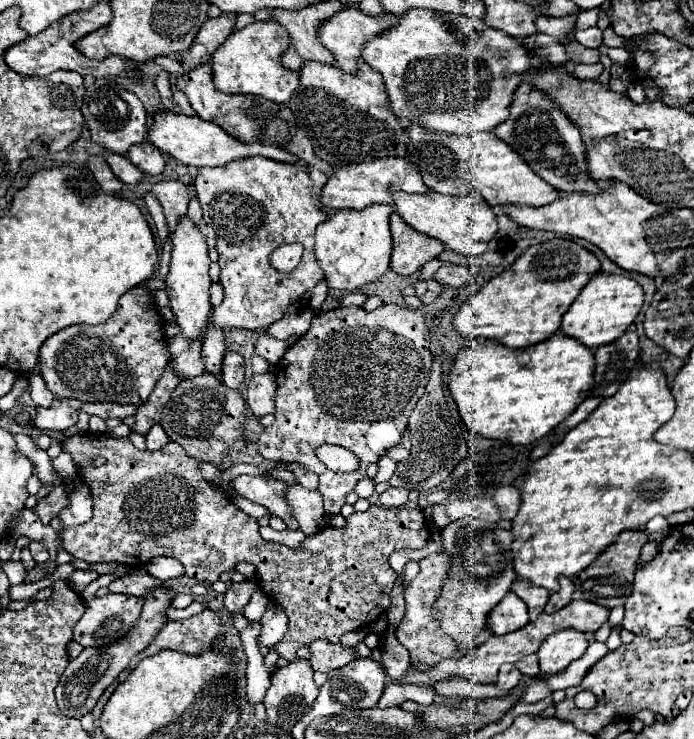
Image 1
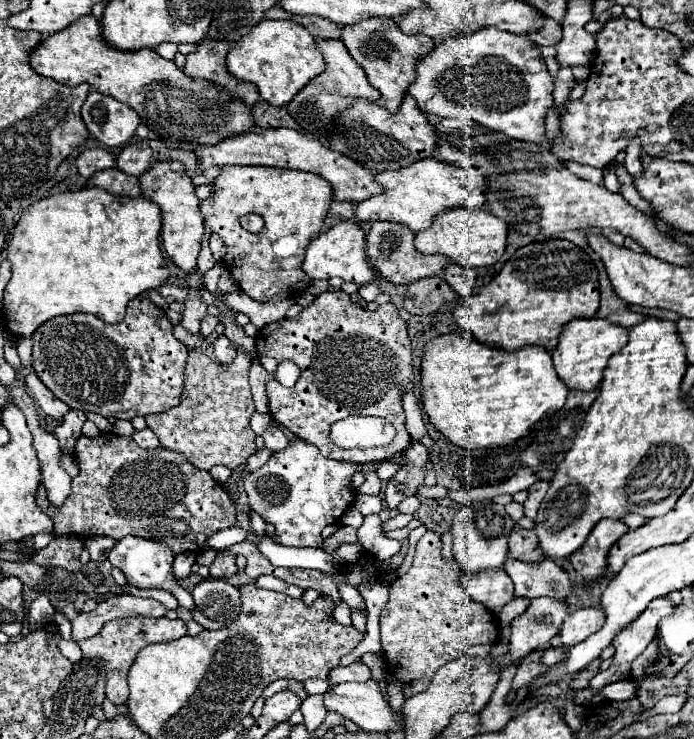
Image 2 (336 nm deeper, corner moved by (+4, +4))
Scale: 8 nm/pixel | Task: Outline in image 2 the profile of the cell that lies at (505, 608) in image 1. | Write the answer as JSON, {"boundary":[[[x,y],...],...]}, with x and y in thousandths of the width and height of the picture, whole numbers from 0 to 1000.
{"boundary":[[[713,771],[693,774],[690,779],[664,777],[664,788],[667,788],[670,798],[710,831],[719,831],[725,825],[725,820],[742,809],[736,782],[731,779],[728,771],[725,774],[713,774]]]}

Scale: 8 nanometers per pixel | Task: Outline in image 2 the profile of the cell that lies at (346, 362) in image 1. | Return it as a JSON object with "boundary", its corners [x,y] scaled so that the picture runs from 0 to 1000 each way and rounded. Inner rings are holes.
{"boundary":[[[494,392],[468,395],[457,401],[445,417],[434,419],[431,428],[379,441],[367,460],[373,490],[388,506],[396,506],[408,487],[419,487],[434,498],[434,509],[422,525],[405,522],[396,512],[388,514],[385,539],[390,563],[428,593],[465,609],[465,617],[491,625],[526,628],[537,622],[558,622],[592,601],[584,582],[578,539],[584,530],[598,528],[595,482],[586,438],[575,428],[569,411],[561,409],[535,422],[506,409],[503,398]],[[506,560],[555,566],[572,582],[566,598],[552,606],[529,609],[491,609],[477,604],[474,576]]]}

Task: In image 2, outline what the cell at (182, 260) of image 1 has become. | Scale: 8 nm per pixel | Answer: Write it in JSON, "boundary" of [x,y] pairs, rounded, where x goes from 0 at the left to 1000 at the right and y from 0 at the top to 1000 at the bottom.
{"boundary":[[[252,217],[226,219],[200,244],[203,244],[206,265],[220,271],[232,281],[232,295],[235,295],[232,327],[235,327],[238,341],[264,368],[281,368],[295,309],[293,309],[293,292],[287,284],[287,268],[281,265],[281,252],[275,241],[267,235],[264,222]]]}

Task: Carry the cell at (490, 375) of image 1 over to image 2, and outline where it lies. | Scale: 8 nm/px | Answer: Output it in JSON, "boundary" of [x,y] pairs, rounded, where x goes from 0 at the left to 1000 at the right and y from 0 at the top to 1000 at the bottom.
{"boundary":[[[638,452],[615,463],[607,487],[607,541],[621,574],[647,598],[673,609],[731,604],[759,590],[777,566],[814,547],[817,533],[817,520],[803,509],[791,476],[780,468],[733,476]]]}

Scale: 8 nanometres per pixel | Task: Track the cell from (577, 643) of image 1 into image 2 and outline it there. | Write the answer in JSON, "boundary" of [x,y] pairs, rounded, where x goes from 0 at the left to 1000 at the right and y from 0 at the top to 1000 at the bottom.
{"boundary":[[[840,823],[817,834],[817,839],[808,844],[805,863],[817,877],[823,877],[831,869],[840,869],[854,855],[860,855],[866,847],[869,847],[869,825]]]}

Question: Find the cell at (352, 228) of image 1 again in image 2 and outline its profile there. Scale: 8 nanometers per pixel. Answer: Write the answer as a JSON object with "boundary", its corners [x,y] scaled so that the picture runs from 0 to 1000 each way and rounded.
{"boundary":[[[500,298],[500,300],[488,300],[477,311],[451,322],[439,341],[437,365],[448,379],[460,379],[460,376],[474,379],[480,373],[488,373],[497,382],[509,382],[514,387],[537,382],[540,368],[532,360],[529,341],[526,341],[526,309],[512,298]]]}

